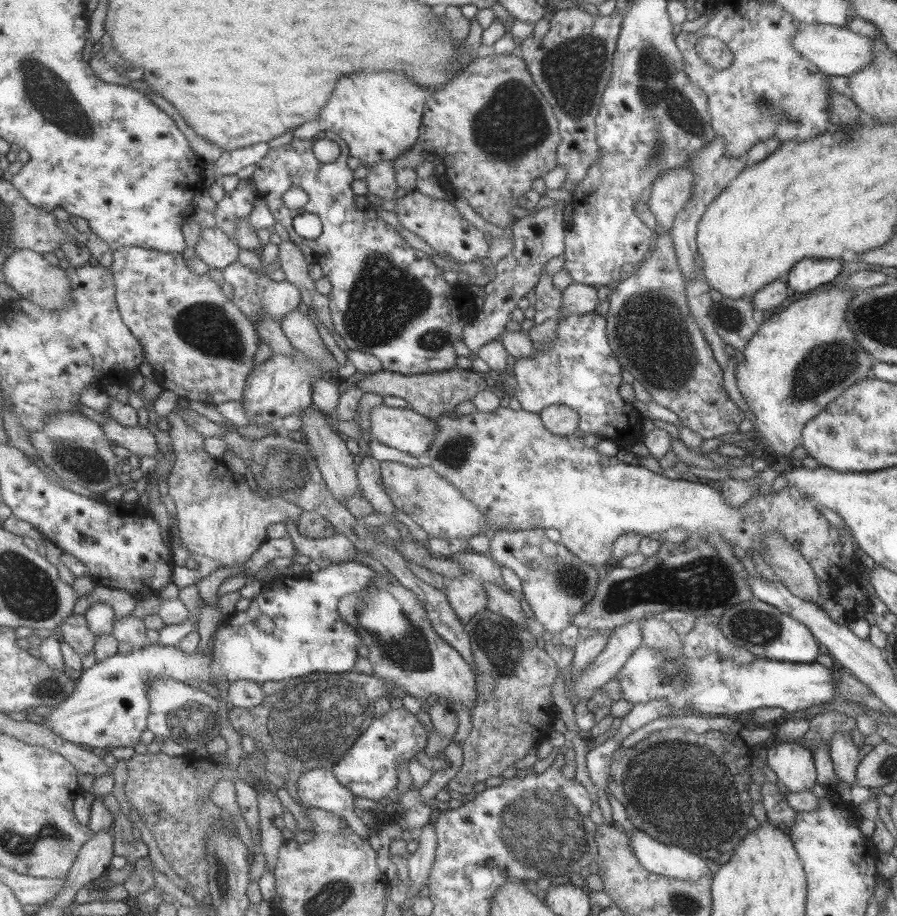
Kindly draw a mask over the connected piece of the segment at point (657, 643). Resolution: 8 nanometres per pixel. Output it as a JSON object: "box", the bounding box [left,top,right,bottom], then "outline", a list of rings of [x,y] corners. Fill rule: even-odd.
{"box":[641,616,682,650],"outline":[[[647,616],[641,623],[642,645],[653,650],[679,650],[682,641],[678,634],[659,618],[659,616]]]}

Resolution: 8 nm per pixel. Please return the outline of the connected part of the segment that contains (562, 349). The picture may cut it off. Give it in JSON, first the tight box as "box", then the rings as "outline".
{"box":[507,311,646,452],"outline":[[[591,311],[582,315],[573,313],[561,317],[555,329],[556,342],[550,342],[547,346],[534,343],[534,356],[516,359],[507,374],[516,380],[517,386],[513,388],[514,398],[518,400],[523,410],[539,414],[546,406],[566,404],[578,414],[578,430],[583,434],[593,432],[601,440],[609,438],[619,444],[619,450],[629,452],[634,442],[641,442],[639,435],[646,416],[638,405],[624,401],[617,393],[617,387],[621,384],[622,368],[609,348],[605,328],[604,312]]]}

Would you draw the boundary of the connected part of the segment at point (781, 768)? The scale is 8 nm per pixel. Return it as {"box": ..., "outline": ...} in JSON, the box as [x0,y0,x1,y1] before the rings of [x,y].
{"box":[766,741,815,792],"outline":[[[798,741],[776,742],[767,748],[766,762],[788,792],[811,791],[815,784],[813,754]]]}

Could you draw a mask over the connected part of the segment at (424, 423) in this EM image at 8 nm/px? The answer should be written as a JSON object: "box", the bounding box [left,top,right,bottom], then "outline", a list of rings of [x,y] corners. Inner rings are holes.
{"box":[369,403,436,459],"outline":[[[383,403],[369,410],[370,432],[381,444],[423,459],[436,435],[436,422],[408,406],[395,408]]]}

